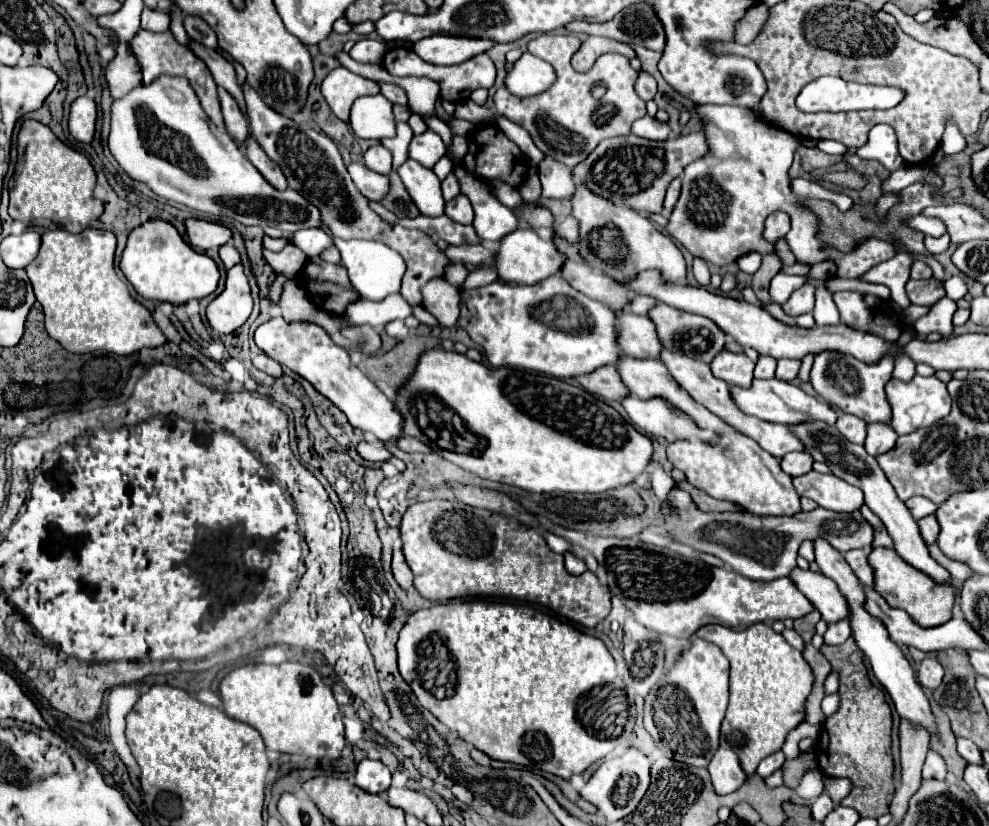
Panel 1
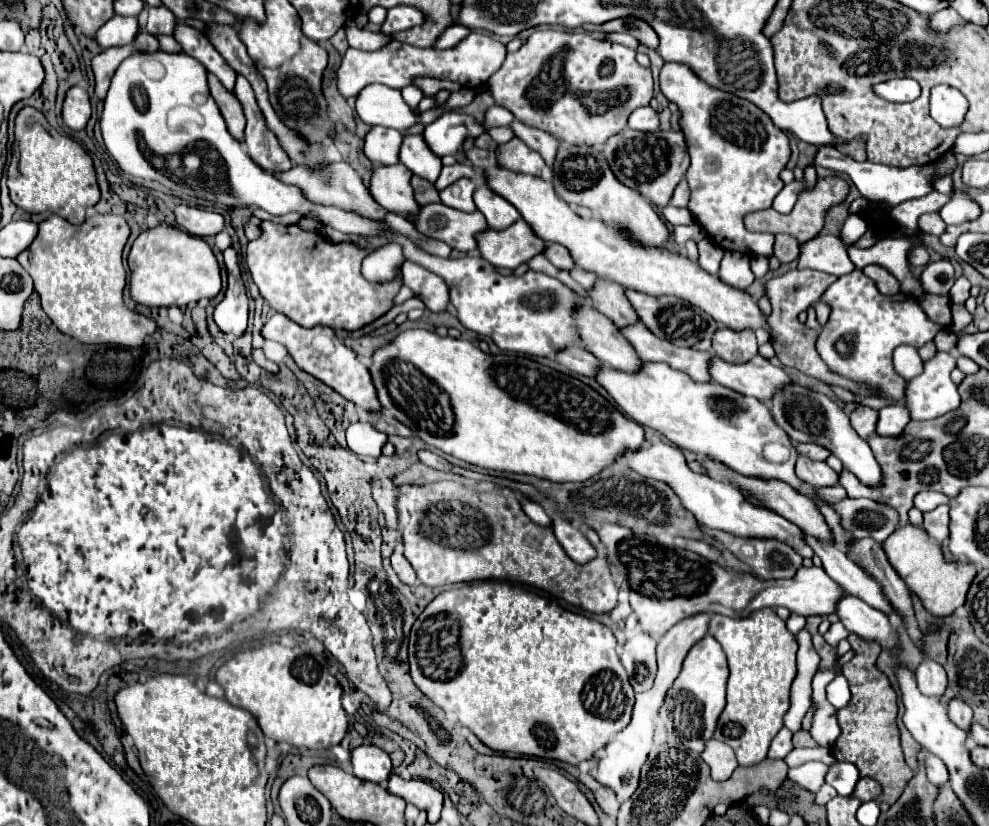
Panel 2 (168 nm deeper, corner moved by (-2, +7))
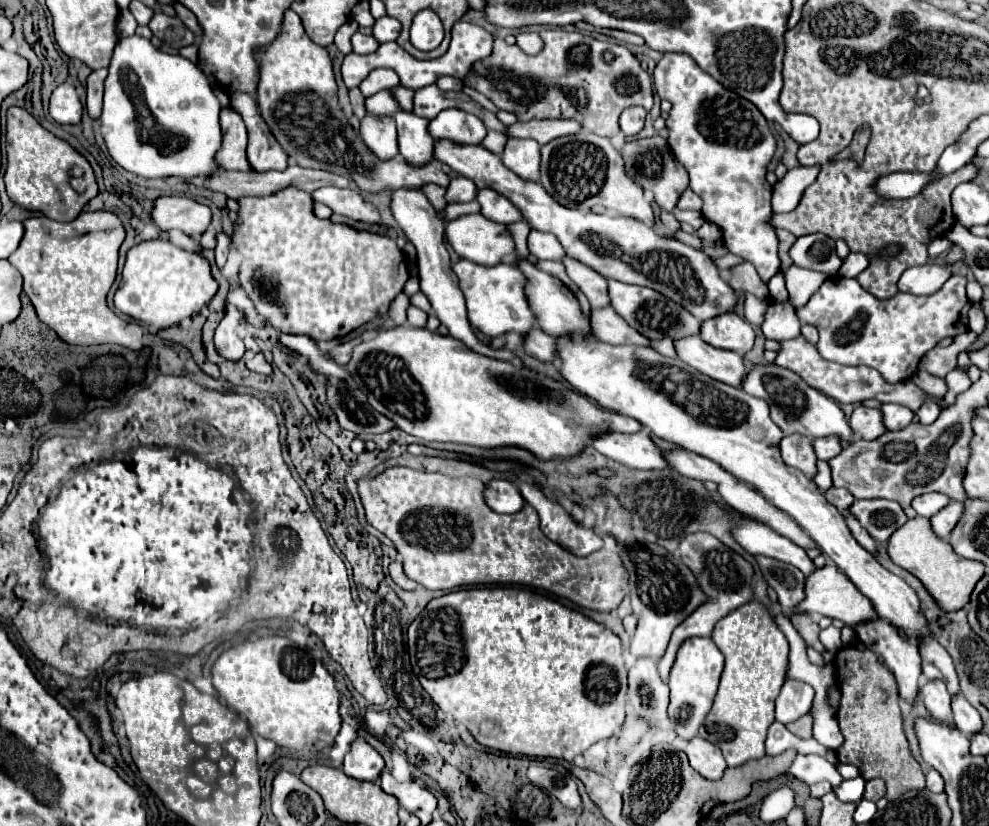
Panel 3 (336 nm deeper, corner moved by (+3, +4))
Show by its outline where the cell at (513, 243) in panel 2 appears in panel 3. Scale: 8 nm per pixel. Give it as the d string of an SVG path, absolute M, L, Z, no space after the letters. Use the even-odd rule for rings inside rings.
M483 214L449 220L445 226L445 240L461 258L483 266L495 266L507 254L515 252L515 244L507 228L487 220Z

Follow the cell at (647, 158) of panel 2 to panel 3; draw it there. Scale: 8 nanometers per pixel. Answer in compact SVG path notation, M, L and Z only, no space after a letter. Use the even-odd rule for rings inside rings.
M653 136L653 138L643 138L643 140L633 140L627 142L623 146L623 160L625 160L625 168L627 174L645 190L651 190L655 194L655 202L659 204L659 208L671 212L677 206L679 196L687 190L689 186L689 176L687 172L679 166L679 162L675 160L667 140L663 140L661 136Z

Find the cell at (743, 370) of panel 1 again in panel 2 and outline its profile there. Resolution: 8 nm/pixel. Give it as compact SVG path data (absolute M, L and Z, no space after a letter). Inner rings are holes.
M718 329L712 337L712 349L716 357L730 363L742 363L752 359L758 353L756 337L752 331L732 331L732 329Z

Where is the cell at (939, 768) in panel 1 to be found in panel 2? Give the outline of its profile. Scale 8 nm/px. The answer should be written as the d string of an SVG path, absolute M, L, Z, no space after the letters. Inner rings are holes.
M928 755L928 759L926 759L926 773L928 773L930 783L934 783L934 785L948 783L948 769L944 769L944 763L938 757Z

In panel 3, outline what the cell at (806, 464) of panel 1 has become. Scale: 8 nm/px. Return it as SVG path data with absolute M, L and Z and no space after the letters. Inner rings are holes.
M825 436L813 442L817 458L819 460L831 460L833 456L837 456L843 450L843 444L839 444L839 436Z

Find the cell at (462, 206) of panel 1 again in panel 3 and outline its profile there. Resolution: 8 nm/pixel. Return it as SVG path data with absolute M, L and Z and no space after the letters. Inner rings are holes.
M455 176L451 178L449 186L447 186L447 202L455 204L455 202L471 202L477 196L477 186L473 180L465 178L465 176Z

